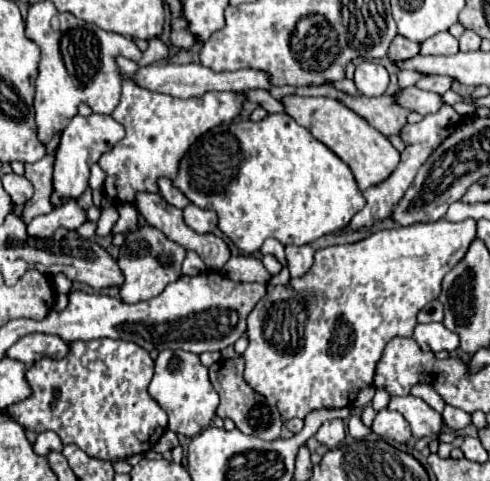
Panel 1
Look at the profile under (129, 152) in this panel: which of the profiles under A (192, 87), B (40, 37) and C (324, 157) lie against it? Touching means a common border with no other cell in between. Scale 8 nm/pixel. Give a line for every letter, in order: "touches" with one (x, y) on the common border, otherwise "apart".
A: touches (179, 97)
B: touches (120, 95)
C: touches (195, 141)

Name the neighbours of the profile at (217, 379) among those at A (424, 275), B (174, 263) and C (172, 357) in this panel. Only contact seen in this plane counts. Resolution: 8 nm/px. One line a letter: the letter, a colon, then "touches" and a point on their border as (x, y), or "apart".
A: touches (259, 392)
B: apart
C: touches (215, 391)

